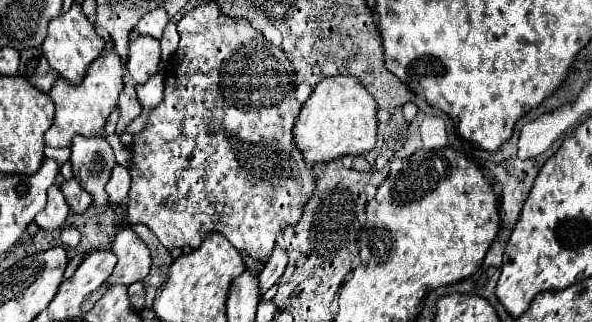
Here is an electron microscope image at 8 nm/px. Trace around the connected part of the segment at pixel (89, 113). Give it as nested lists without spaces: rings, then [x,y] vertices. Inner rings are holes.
[[[105,48],[105,52],[91,64],[81,84],[73,86],[65,78],[59,78],[49,96],[55,102],[55,120],[53,126],[45,132],[45,144],[51,148],[67,148],[75,134],[83,136],[103,136],[103,126],[111,112],[117,108],[119,92],[123,90],[123,62],[113,48]]]

